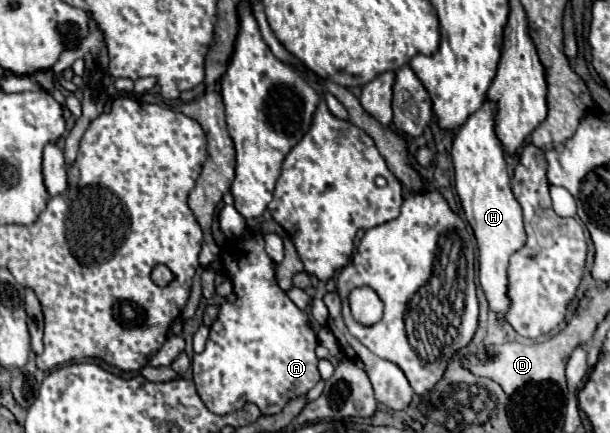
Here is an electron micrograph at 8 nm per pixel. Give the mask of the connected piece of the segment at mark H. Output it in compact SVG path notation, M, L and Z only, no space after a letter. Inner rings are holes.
M484 101L484 105L468 117L468 121L456 131L454 135L454 147L452 147L452 159L454 159L454 169L456 169L456 191L460 197L460 203L464 207L464 215L474 231L474 237L478 241L478 263L480 263L480 285L484 289L484 295L488 299L490 311L496 313L500 321L504 321L510 299L508 299L508 263L510 257L524 247L526 231L522 225L522 209L518 201L512 195L510 189L510 177L506 171L506 159L504 159L504 149L494 133L494 105L490 101Z

